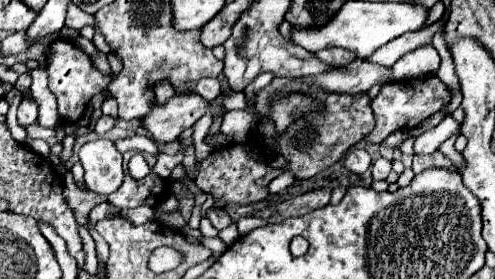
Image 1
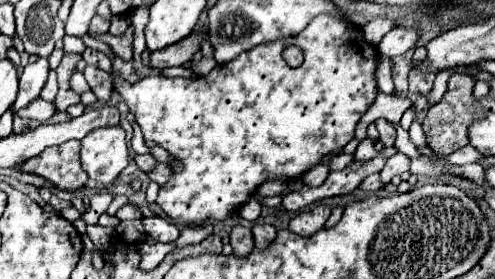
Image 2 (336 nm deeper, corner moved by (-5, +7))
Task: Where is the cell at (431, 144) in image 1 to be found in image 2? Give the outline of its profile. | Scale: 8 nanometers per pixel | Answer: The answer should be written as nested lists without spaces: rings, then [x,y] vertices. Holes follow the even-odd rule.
[[[396,153],[386,161],[386,167],[380,171],[380,181],[382,185],[388,185],[394,175],[402,175],[408,171],[408,157],[404,153]]]

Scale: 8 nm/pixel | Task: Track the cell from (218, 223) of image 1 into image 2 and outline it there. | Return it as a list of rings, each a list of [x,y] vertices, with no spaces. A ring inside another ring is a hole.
[[[234,227],[230,233],[230,245],[232,245],[232,255],[236,255],[236,257],[250,255],[254,249],[252,231],[246,227]]]

